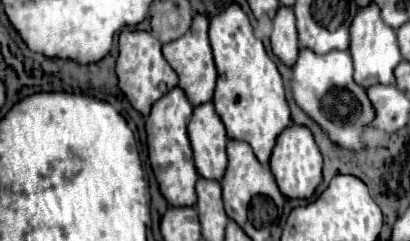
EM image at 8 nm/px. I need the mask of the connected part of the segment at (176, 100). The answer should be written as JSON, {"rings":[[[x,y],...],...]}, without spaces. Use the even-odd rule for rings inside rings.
{"rings":[[[173,88],[161,100],[157,100],[157,104],[153,104],[153,110],[145,124],[149,162],[159,182],[161,194],[171,206],[195,206],[197,202],[195,182],[199,174],[193,164],[193,152],[189,146],[189,136],[187,136],[187,124],[189,124],[191,114],[193,114],[193,106],[189,104],[185,92],[181,88]]]}

